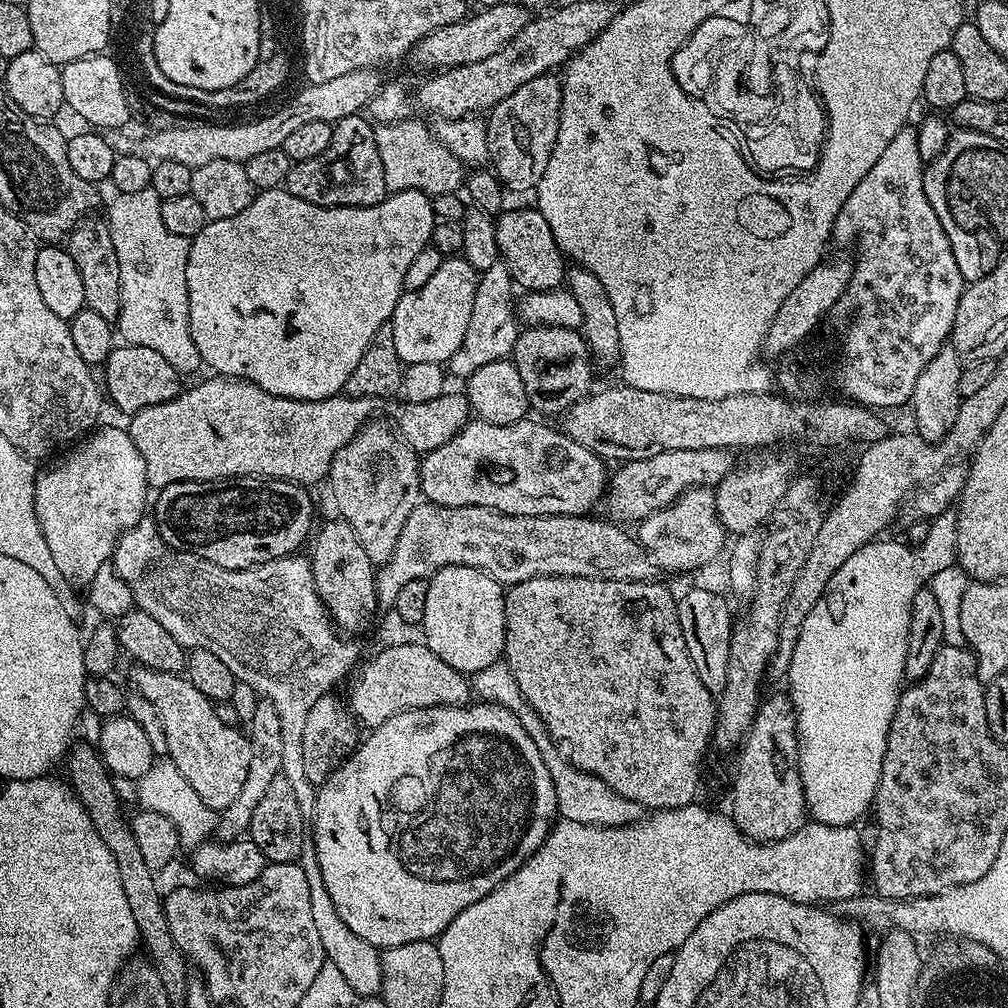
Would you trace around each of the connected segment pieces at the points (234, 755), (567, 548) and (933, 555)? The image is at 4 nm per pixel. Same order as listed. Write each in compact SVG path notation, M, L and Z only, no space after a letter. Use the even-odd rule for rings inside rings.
M137 667L132 680L136 683L135 691L148 702L154 702L158 714L162 718L162 727L166 730L166 746L168 747L167 759L182 770L182 778L194 786L194 791L206 806L222 810L238 798L238 793L242 790L242 784L246 782L246 772L250 770L250 742L247 735L239 727L222 722L216 713L216 704L202 694L183 675L174 673L164 673L149 668Z
M421 502L406 518L394 554L376 573L376 599L381 605L391 606L406 582L423 580L446 566L470 566L490 574L502 586L526 582L535 576L581 576L597 580L646 580L653 579L652 557L644 551L639 539L623 532L619 523L607 518L592 520L586 516L511 516L482 506L442 506Z
M950 510L943 512L940 516L936 516L928 524L926 538L917 544L908 544L906 545L908 547L905 548L902 544L891 544L890 541L884 539L877 538L871 540L866 546L862 546L854 554L850 554L850 558L846 558L846 562L842 562L842 566L838 566L838 570L834 574L834 578L830 578L822 598L818 598L818 606L814 606L814 610L810 610L809 617L802 624L802 634L798 636L798 642L794 646L794 654L788 667L788 675L786 677L788 688L786 687L786 692L787 695L792 697L792 704L796 708L796 742L802 790L806 798L809 817L815 823L825 824L826 826L855 825L857 822L860 822L856 820L862 819L867 812L869 815L870 809L873 807L876 791L878 790L878 782L882 774L882 758L886 754L886 742L890 734L890 726L896 713L896 703L900 701L902 685L905 683L904 667L906 666L906 646L908 645L908 631L910 630L912 593L919 590L922 583L930 583L938 572L955 565L957 561L957 520L955 513ZM906 555L912 556L913 572L899 572L900 560L904 559Z

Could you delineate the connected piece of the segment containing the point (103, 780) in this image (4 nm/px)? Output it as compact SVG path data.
M80 744L77 748L69 747L66 752L67 764L67 783L83 806L85 814L90 818L94 830L98 830L98 838L106 842L106 850L110 850L110 854L114 854L114 862L118 862L118 874L122 877L122 891L126 893L126 902L130 902L130 914L134 914L134 926L138 926L140 931L139 943L148 951L147 959L162 978L162 986L166 986L166 994L170 1002L173 1006L183 1005L188 993L190 964L174 942L174 934L170 934L170 922L166 922L162 891L160 892L159 886L156 885L157 873L150 866L146 866L146 858L142 858L142 850L132 833L129 817L127 815L124 817L120 813L120 796L116 793L117 781L104 765L104 759L93 745L92 748L88 744Z

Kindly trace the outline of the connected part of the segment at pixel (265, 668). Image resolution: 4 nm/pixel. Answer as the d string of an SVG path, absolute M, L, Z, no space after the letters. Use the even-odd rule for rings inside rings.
M152 518L140 520L130 530L126 530L120 535L120 541L116 543L116 549L112 551L110 563L116 569L117 575L125 580L126 586L132 591L135 607L141 608L143 612L154 618L158 618L158 622L162 624L163 629L171 637L176 638L185 650L205 648L211 650L214 654L218 654L218 658L222 658L222 662L226 662L226 666L230 666L230 670L236 675L237 681L248 683L260 698L269 700L274 706L274 710L278 710L278 718L281 719L282 725L282 766L280 767L280 775L286 778L286 782L290 782L290 790L294 790L294 798L298 798L298 810L302 814L302 818L306 822L315 821L318 788L317 785L310 782L310 778L306 778L306 766L302 762L302 733L306 731L306 718L310 714L314 702L327 695L332 690L331 687L338 683L344 675L347 677L357 667L358 659L356 660L355 646L348 641L351 639L345 638L337 631L331 616L328 615L327 608L320 601L320 595L316 592L311 563L305 557L303 560L300 554L293 554L284 556L281 560L271 560L265 564L258 564L254 568L223 568L206 558L196 555L194 552L180 552L178 549L170 547L162 538L155 519Z

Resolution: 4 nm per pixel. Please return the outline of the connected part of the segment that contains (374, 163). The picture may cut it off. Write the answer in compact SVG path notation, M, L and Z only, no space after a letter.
M357 114L336 121L332 125L330 146L314 158L295 161L284 179L284 191L294 194L294 198L302 198L302 202L314 202L327 208L365 208L381 204L390 191L383 178L382 160L375 141L376 129L362 117Z

